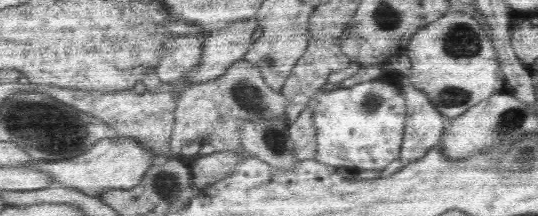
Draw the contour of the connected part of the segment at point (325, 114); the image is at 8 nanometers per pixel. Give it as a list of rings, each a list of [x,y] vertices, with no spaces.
[[[372,80],[351,88],[336,88],[332,92],[318,92],[310,102],[314,110],[314,126],[318,130],[318,150],[315,161],[335,169],[352,171],[382,171],[390,162],[398,160],[403,142],[407,106],[401,90],[392,84]]]

